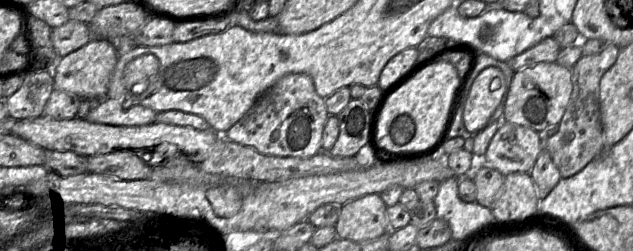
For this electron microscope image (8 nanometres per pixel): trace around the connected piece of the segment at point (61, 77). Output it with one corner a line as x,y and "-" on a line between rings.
92,39
88,44
59,58
52,68
54,88
78,95
81,99
105,98
119,54
110,41

